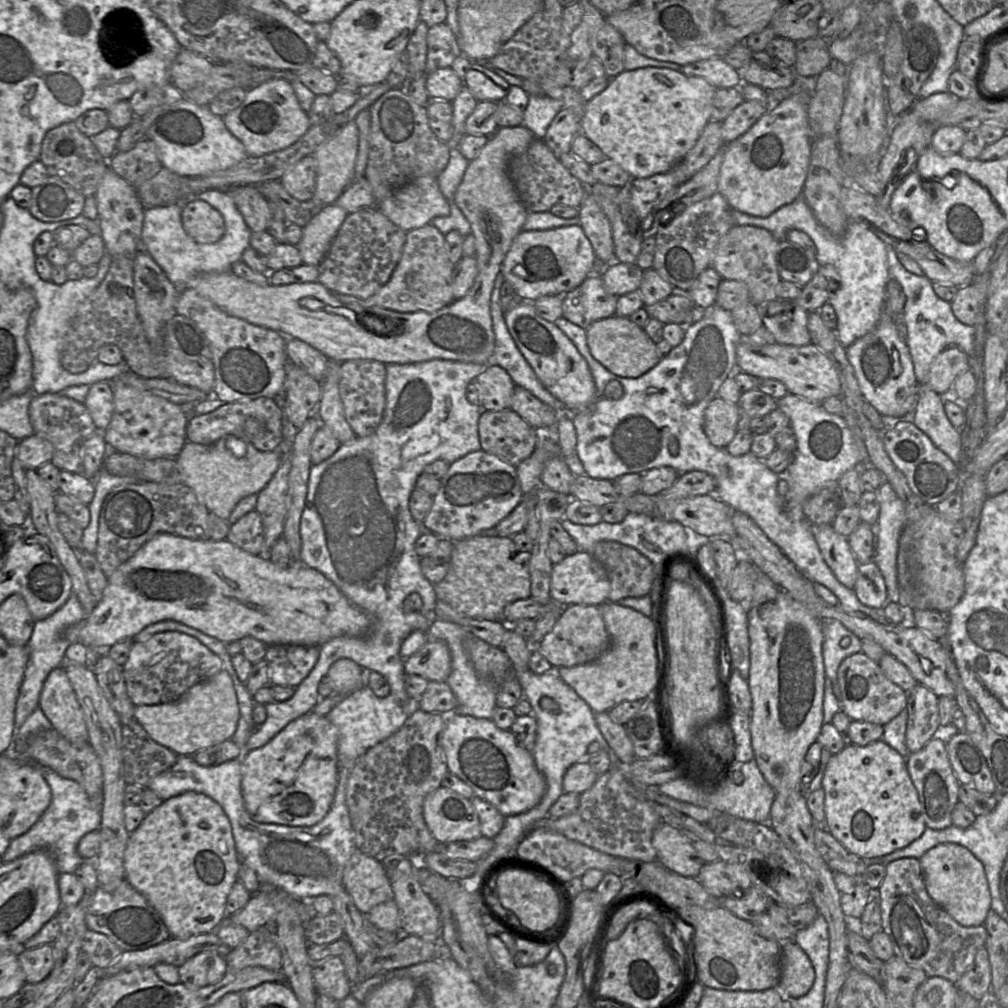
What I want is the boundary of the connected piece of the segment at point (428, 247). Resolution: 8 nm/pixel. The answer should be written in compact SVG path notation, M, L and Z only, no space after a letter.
M431 223L406 232L399 262L390 279L375 294L360 299L353 295L332 292L342 303L361 306L379 306L397 312L434 312L455 301L452 291L452 273L455 265L450 261L445 236Z

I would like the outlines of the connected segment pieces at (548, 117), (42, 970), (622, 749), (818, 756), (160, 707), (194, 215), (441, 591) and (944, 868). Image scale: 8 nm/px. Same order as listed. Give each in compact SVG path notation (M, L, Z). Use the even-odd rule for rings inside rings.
M529 95L521 125L532 131L535 138L543 139L550 123L562 108L564 104L560 100L547 95Z
M44 944L32 949L24 949L17 954L18 961L25 974L26 983L43 981L54 966L52 944Z
M608 712L597 713L594 717L600 732L614 751L619 762L623 766L631 764L636 757L633 744L624 725L613 722Z
M815 741L812 743L801 765L800 791L807 798L813 791L821 788L823 774L832 754Z
M222 669L211 678L193 685L172 702L136 705L134 719L155 742L178 756L193 756L233 736L239 719L239 708L232 678Z
M199 199L183 201L181 221L185 232L200 244L216 243L226 231L220 212Z
M473 536L454 541L446 577L434 585L438 600L469 618L504 622L504 608L531 595L530 552L518 550L511 537Z
M940 843L919 859L926 890L932 900L965 927L984 925L991 909L991 894L982 862L966 847Z

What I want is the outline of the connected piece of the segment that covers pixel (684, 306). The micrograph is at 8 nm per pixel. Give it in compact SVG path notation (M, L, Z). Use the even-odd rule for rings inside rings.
M675 292L668 298L651 306L643 306L651 318L663 324L684 324L687 314L694 308L695 303L687 293Z

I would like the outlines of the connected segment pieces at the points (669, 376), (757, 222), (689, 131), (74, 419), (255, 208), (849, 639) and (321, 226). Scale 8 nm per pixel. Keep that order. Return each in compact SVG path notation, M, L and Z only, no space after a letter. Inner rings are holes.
M716 304L705 308L704 316L699 321L685 327L683 341L662 357L662 359L645 374L637 378L617 376L624 394L618 400L605 397L597 398L586 410L571 414L576 431L575 454L583 464L585 475L602 480L614 481L630 473L643 474L658 467L671 467L679 474L689 471L703 471L712 475L717 482L714 495L740 511L758 525L770 541L776 544L796 568L809 580L828 588L838 599L840 605L852 611L859 611L879 623L885 623L882 608L875 609L863 605L853 589L843 585L824 561L807 520L791 520L783 510L783 498L777 492L779 475L771 471L763 460L752 452L742 456L732 456L726 448L713 446L704 432L704 412L709 403L717 397L722 383L738 369L736 364L736 347L742 340L730 311ZM672 440L679 443L678 452L673 455L669 451Z
M802 194L791 204L785 205L766 218L755 217L732 209L735 226L750 225L766 229L779 241L786 240L789 230L806 233L815 243L816 259L820 266L833 265L840 275L839 288L831 294L828 303L837 316L835 334L846 348L872 331L878 324L887 301L888 270L887 244L866 224L850 221L842 236L834 236L815 218Z
M643 67L635 70L624 70L621 74L611 78L608 86L586 103L584 114L580 122L580 131L595 143L608 159L613 160L623 170L629 173L632 179L648 178L656 174L666 173L674 168L695 146L703 129L711 121L713 99L716 90L716 88L702 77L686 76L682 72L668 68Z
M58 393L35 395L29 405L29 418L35 434L48 440L54 447L51 463L60 470L84 474L82 446L97 431L85 405Z
M234 186L226 191L252 232L267 231L273 217L268 200L256 186Z
M825 619L821 622L825 677L831 680L833 694L840 702L840 688L837 681L838 667L846 657L862 652L861 640L836 619Z
M336 203L324 205L303 227L302 237L296 245L303 264L318 266L344 222L347 211Z

